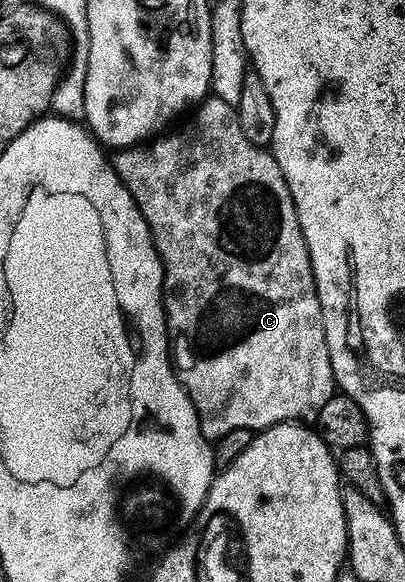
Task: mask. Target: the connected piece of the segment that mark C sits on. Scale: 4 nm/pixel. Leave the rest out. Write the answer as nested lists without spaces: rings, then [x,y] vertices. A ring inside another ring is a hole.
[[[209,95],[195,106],[194,113],[196,118],[177,133],[168,131],[147,143],[119,150],[115,154],[114,164],[116,174],[132,193],[134,203],[138,203],[152,232],[152,242],[155,243],[158,255],[164,263],[164,318],[168,324],[168,352],[172,358],[172,368],[176,371],[176,378],[180,380],[180,386],[188,392],[190,403],[194,403],[202,435],[212,443],[217,437],[226,435],[226,431],[259,431],[272,425],[281,425],[283,421],[311,422],[318,415],[318,411],[322,411],[326,399],[330,399],[333,393],[337,392],[338,386],[326,347],[326,331],[322,323],[320,300],[316,294],[316,280],[312,274],[306,239],[302,235],[296,204],[292,202],[290,187],[282,175],[282,167],[278,167],[275,157],[267,148],[250,143],[250,139],[246,139],[246,134],[238,123],[235,104],[231,100],[224,100],[219,95]],[[224,231],[232,233],[230,249],[228,243],[222,243],[222,239],[218,239],[218,235],[222,237]]]

